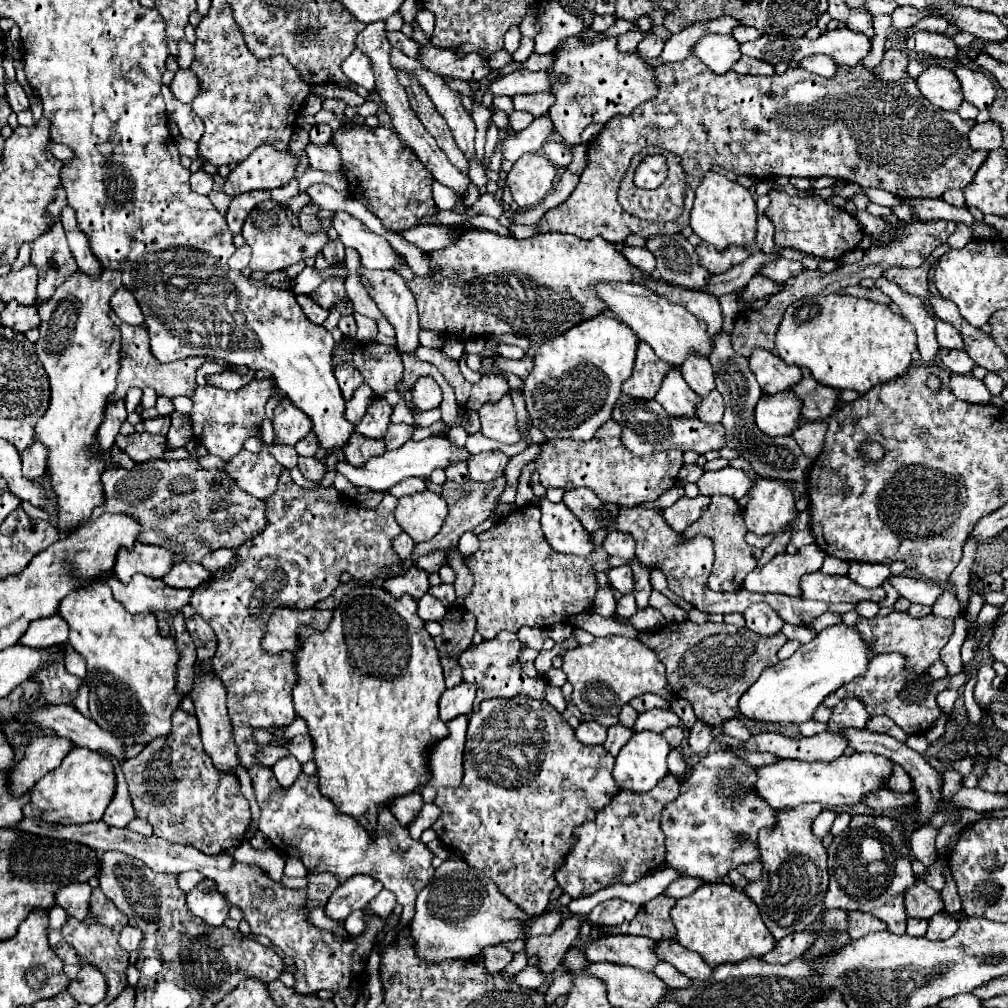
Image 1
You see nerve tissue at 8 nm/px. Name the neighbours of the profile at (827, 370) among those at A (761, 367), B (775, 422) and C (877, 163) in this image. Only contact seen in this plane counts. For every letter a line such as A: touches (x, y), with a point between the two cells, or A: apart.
A: touches (786, 362)
B: apart
C: apart

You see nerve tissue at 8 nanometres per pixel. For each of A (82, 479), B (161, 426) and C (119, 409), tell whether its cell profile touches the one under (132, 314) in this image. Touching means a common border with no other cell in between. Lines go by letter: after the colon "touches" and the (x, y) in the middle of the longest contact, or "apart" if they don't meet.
A: touches (112, 295)
B: apart
C: apart

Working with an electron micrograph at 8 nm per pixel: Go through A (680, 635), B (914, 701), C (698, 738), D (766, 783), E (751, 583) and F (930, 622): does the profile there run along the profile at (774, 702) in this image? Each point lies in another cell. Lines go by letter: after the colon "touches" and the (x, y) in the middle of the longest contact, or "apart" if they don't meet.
A: touches (753, 683)
B: touches (849, 682)
C: apart
D: apart
E: apart
F: touches (863, 640)

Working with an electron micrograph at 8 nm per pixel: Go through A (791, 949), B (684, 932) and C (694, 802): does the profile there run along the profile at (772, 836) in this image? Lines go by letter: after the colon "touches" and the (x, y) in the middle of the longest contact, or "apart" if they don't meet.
A: touches (788, 935)
B: touches (760, 915)
C: touches (761, 830)

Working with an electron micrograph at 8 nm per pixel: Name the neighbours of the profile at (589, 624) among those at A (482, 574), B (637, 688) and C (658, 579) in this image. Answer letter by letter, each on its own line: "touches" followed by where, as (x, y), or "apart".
A: touches (581, 612)
B: touches (617, 634)
C: apart

